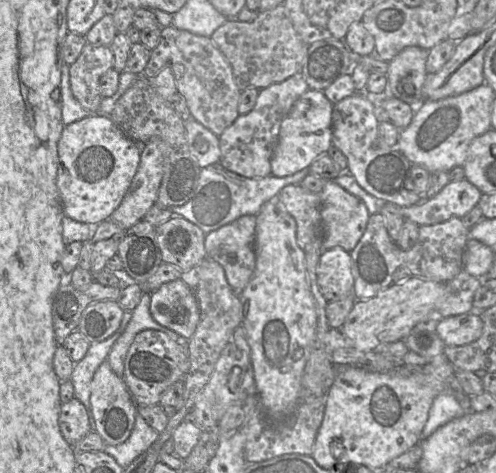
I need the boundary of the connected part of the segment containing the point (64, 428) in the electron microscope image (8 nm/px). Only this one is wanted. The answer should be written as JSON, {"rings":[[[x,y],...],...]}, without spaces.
{"rings":[[[75,397],[62,403],[59,427],[64,439],[74,447],[92,430],[88,409]]]}

